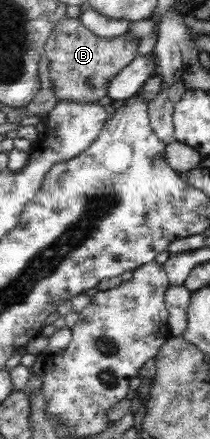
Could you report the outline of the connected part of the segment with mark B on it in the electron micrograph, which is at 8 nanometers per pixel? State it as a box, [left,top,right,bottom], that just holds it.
[44,16,138,103]

